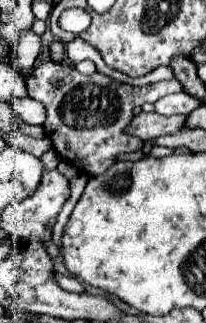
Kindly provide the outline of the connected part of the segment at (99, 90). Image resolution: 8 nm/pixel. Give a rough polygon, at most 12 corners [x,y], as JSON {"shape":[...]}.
{"shape":[[72,65],[36,67],[26,83],[56,153],[88,175],[142,149],[122,133],[134,107],[182,91]]}

